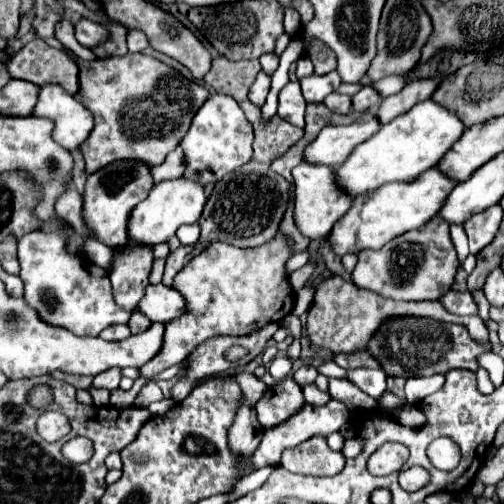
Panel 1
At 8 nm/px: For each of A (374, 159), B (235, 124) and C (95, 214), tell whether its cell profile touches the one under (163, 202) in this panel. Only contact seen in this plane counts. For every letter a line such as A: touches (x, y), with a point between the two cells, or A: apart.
A: apart
B: touches (194, 180)
C: touches (134, 208)

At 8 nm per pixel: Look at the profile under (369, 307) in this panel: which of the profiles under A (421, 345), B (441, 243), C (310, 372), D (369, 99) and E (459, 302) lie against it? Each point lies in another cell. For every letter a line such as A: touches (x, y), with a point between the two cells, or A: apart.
A: touches (429, 318)
B: touches (391, 298)
C: apart
D: apart
E: touches (452, 312)

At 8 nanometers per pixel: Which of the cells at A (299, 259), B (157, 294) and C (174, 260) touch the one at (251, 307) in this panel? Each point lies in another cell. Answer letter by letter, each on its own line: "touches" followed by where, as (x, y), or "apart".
A: touches (285, 267)
B: touches (183, 300)
C: touches (177, 273)

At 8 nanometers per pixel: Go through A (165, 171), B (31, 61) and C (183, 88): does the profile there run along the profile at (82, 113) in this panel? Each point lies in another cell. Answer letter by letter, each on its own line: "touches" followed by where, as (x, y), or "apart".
A: apart
B: touches (60, 87)
C: touches (92, 117)

